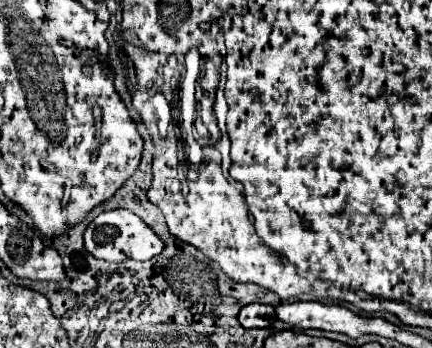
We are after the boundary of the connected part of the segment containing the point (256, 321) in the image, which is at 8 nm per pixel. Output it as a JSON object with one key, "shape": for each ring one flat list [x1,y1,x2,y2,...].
{"shape":[[250,303,244,305,238,313,238,321,242,327,246,329,254,329,254,327,270,327,276,317,274,317,274,307,270,305,262,305,262,303]]}

